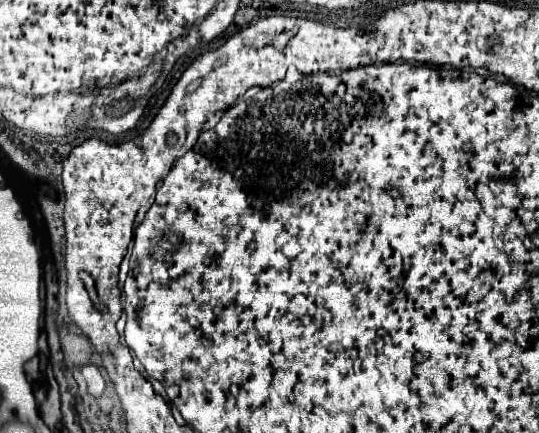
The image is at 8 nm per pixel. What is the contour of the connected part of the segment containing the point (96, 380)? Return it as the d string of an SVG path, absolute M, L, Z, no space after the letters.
M87 363L87 365L83 367L83 377L87 379L89 393L91 393L93 397L99 397L99 395L103 393L103 389L105 389L105 379L103 379L99 367L97 367L95 363Z

